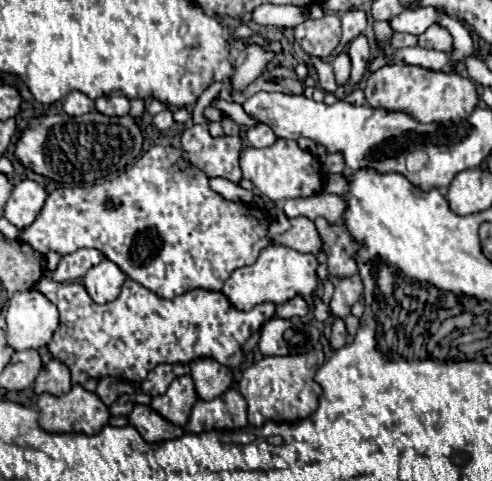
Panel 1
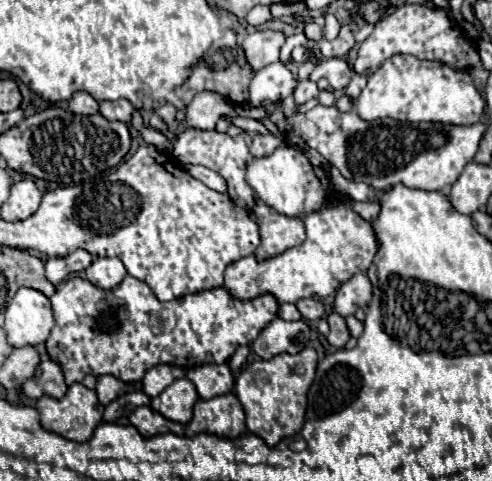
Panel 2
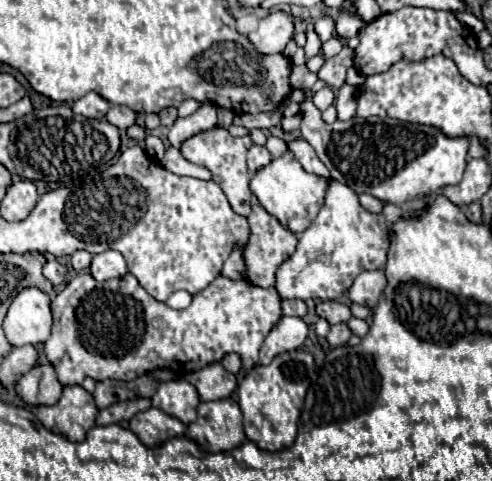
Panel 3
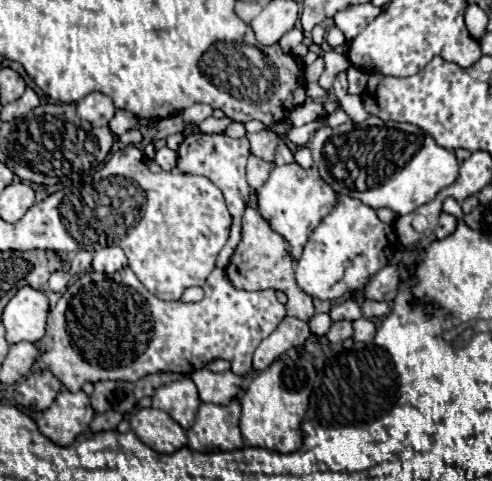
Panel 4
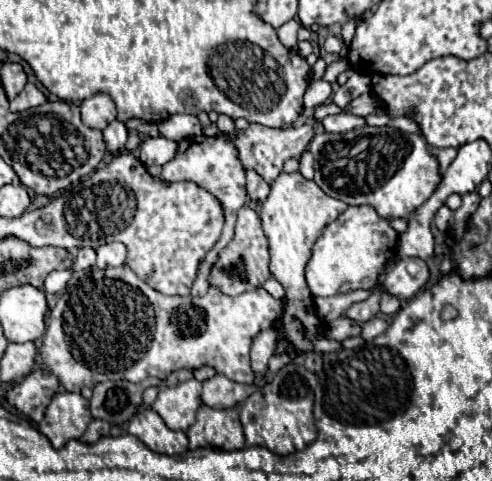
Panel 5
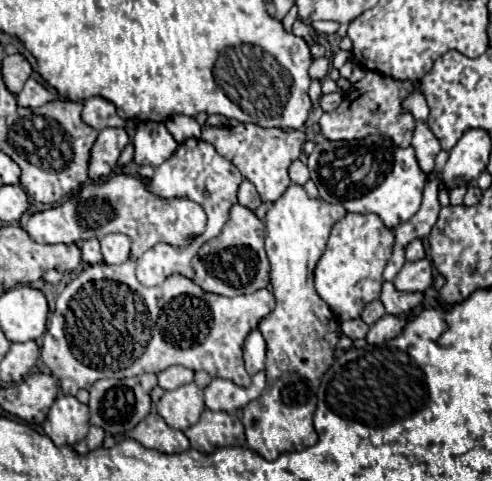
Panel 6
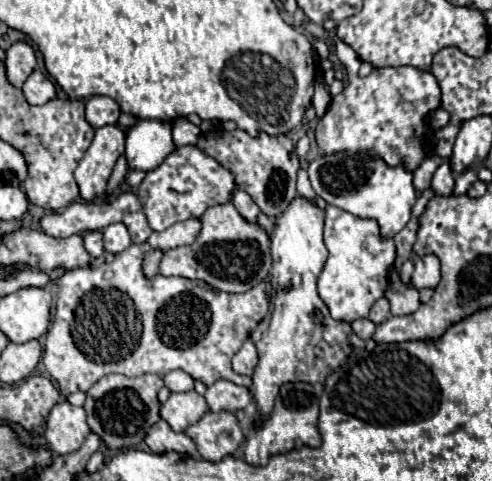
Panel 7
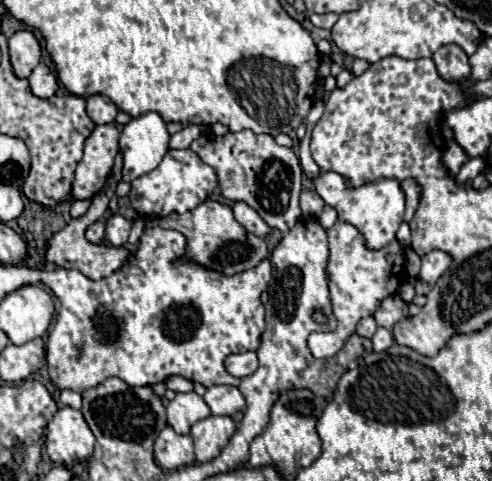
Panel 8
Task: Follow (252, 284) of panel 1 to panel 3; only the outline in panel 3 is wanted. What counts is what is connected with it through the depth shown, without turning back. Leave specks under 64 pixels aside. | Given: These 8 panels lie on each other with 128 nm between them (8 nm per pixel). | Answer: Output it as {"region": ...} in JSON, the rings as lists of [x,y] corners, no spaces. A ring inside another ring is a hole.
{"region":[[[332,180],[320,214],[298,236],[296,252],[278,268],[276,290],[280,298],[312,298],[314,302],[338,300],[360,272],[384,268],[388,246],[390,226],[386,224],[386,218],[364,210],[352,188]],[[234,250],[234,252],[228,256],[222,274],[226,274],[226,276],[232,278],[232,280],[242,280],[242,278],[246,278],[246,266],[244,266],[244,258],[242,258],[242,252],[240,252],[240,250]]]}

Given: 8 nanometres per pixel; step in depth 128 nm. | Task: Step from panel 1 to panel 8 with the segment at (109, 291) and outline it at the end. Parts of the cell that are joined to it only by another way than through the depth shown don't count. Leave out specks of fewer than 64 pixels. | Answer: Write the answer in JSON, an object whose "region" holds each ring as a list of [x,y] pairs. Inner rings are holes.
{"region":[[[114,214],[106,220],[106,240],[112,246],[126,246],[128,244],[128,234],[130,234],[132,222],[126,220],[120,214]]]}

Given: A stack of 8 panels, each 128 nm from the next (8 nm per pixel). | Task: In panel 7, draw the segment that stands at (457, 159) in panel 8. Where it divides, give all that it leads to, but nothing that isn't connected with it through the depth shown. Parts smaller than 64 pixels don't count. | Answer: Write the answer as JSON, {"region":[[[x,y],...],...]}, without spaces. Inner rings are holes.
{"region":[[[444,160],[438,166],[438,170],[434,172],[432,190],[440,196],[450,196],[452,188],[454,188],[454,172],[452,172],[452,166],[450,166],[450,160]]]}

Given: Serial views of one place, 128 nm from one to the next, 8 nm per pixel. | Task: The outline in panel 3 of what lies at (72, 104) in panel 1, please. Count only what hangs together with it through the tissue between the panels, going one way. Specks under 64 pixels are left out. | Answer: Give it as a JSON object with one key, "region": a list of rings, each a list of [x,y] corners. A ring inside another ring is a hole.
{"region":[[[88,92],[88,94],[82,96],[80,100],[76,100],[74,106],[72,106],[74,114],[80,114],[80,116],[84,116],[84,118],[96,118],[96,120],[102,120],[102,118],[106,116],[108,108],[110,108],[110,102],[104,100],[104,98],[102,98],[100,94],[96,94],[96,92]]]}

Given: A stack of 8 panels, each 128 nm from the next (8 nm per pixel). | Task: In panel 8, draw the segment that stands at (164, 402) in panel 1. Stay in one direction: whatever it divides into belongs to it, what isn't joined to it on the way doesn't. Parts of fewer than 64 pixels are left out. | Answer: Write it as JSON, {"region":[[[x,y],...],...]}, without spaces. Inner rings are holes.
{"region":[[[186,392],[186,394],[176,394],[176,398],[168,402],[166,416],[168,424],[176,432],[188,434],[192,424],[210,416],[210,408],[202,396],[198,396],[196,392]]]}

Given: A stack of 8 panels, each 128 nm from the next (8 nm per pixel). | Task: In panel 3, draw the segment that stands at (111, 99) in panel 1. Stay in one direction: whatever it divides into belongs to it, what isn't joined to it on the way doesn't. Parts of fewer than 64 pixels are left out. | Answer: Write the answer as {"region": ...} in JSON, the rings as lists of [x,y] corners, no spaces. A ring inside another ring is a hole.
{"region":[[[112,106],[112,108],[108,110],[108,116],[106,116],[106,118],[108,118],[108,122],[114,124],[116,128],[126,130],[128,126],[134,124],[136,114],[134,114],[128,106]]]}

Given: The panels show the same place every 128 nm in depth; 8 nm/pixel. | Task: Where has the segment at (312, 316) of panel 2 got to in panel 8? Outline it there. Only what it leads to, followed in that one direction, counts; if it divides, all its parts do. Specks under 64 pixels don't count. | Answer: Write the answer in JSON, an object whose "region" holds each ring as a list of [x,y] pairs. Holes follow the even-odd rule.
{"region":[[[398,294],[394,296],[388,296],[380,308],[374,312],[374,318],[378,322],[378,326],[384,326],[384,328],[392,328],[396,322],[400,322],[404,318],[404,302]]]}

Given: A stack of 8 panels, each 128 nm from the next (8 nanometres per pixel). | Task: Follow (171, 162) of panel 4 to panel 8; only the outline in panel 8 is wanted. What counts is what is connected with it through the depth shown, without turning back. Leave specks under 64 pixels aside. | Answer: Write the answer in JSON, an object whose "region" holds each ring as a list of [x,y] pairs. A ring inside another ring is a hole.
{"region":[[[158,112],[132,118],[120,136],[120,152],[124,156],[122,182],[152,172],[168,152],[170,134]]]}

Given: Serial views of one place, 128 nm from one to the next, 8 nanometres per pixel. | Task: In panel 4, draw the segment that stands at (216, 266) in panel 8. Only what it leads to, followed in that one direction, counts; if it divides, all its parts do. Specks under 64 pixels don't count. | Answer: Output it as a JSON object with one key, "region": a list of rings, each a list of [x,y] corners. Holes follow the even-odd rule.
{"region":[[[246,208],[242,216],[242,240],[236,246],[236,252],[232,254],[230,264],[226,266],[226,276],[230,284],[240,290],[282,290],[288,296],[288,316],[300,318],[304,322],[308,322],[314,316],[312,296],[308,296],[294,280],[294,260],[288,254],[288,244],[270,228],[270,224],[254,208]]]}

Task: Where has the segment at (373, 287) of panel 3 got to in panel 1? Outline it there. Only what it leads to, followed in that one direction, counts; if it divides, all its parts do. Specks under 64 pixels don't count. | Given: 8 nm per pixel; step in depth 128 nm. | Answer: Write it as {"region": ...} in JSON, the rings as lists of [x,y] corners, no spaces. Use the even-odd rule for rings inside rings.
{"region":[[[354,274],[354,280],[352,278],[338,280],[336,288],[334,288],[332,302],[330,302],[332,314],[338,316],[338,318],[348,316],[352,304],[358,302],[360,298],[362,298],[362,280],[360,280],[358,274]]]}

